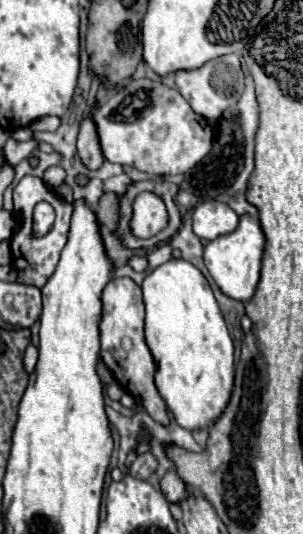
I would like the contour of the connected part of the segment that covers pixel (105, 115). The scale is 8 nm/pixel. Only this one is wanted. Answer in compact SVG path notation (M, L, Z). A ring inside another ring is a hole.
M150 78L134 80L134 88L138 88L138 84L154 88L154 96L158 96L158 100L154 100L154 108L150 108L142 120L130 120L130 124L114 120L114 104L118 104L118 96L110 96L110 100L94 112L104 158L114 164L134 166L150 176L176 176L191 172L212 148L212 126L190 108L176 88Z

